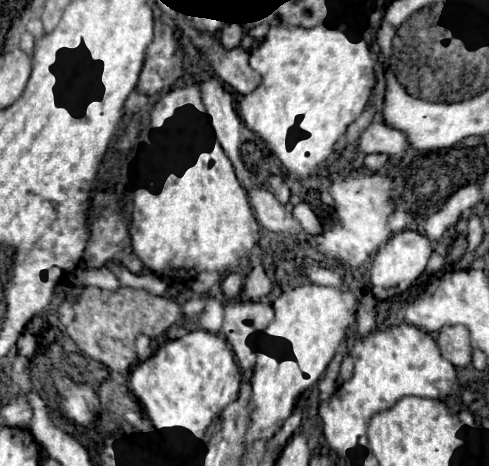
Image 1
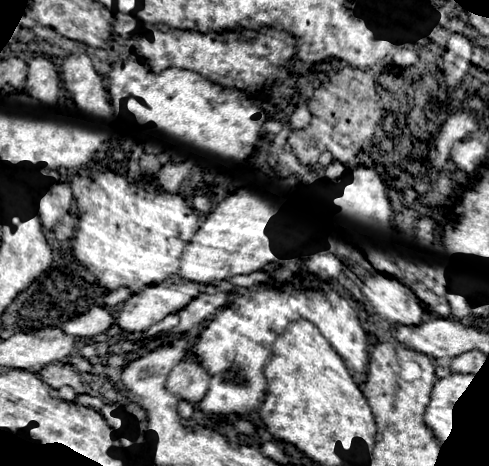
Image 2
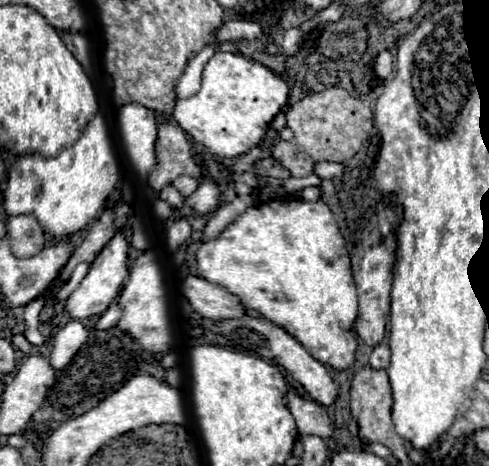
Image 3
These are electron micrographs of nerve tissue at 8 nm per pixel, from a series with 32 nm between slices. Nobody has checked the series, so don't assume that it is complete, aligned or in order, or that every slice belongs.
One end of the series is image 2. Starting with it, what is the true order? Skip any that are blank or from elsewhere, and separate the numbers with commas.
2, 3, 1

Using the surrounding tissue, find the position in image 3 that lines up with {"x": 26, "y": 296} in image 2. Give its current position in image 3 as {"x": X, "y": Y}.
{"x": 92, "y": 400}

